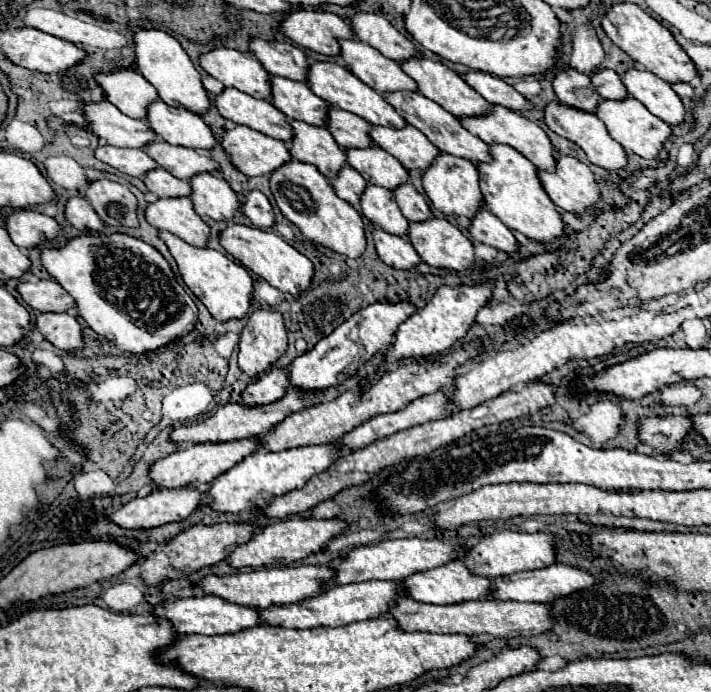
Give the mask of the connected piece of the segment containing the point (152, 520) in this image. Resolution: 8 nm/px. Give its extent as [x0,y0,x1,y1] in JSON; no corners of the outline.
[110,488,202,530]

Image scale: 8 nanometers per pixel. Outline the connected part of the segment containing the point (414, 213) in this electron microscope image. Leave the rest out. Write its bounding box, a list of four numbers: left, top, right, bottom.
[394,184,432,222]

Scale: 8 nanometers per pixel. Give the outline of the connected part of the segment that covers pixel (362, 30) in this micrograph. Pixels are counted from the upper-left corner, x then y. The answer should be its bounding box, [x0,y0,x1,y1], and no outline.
[352,12,420,62]

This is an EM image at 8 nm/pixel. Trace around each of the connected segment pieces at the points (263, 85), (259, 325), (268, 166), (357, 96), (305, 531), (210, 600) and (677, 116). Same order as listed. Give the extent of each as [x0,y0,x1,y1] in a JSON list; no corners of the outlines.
[[200,48,272,100],[238,310,288,378],[222,126,292,176],[308,62,406,128],[226,518,346,568],[152,596,262,634],[622,70,684,124]]

